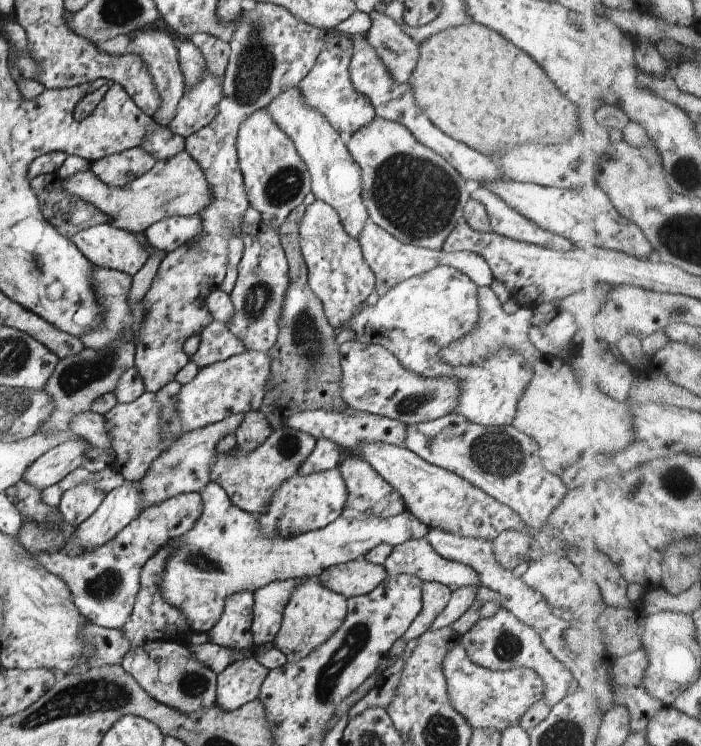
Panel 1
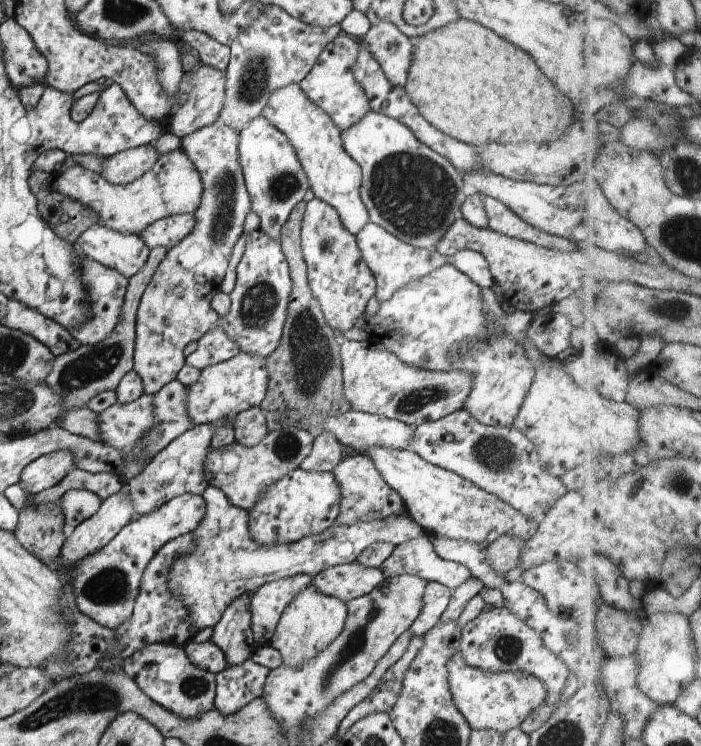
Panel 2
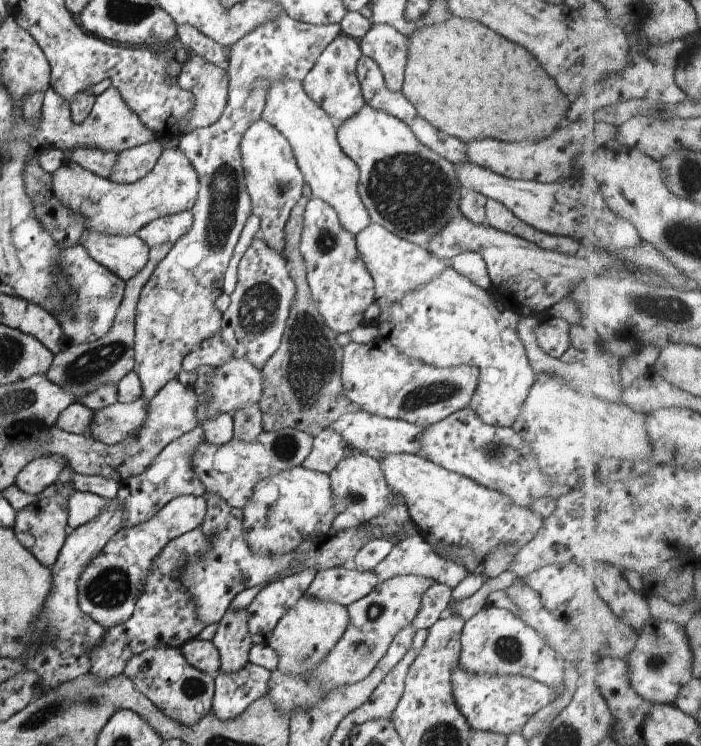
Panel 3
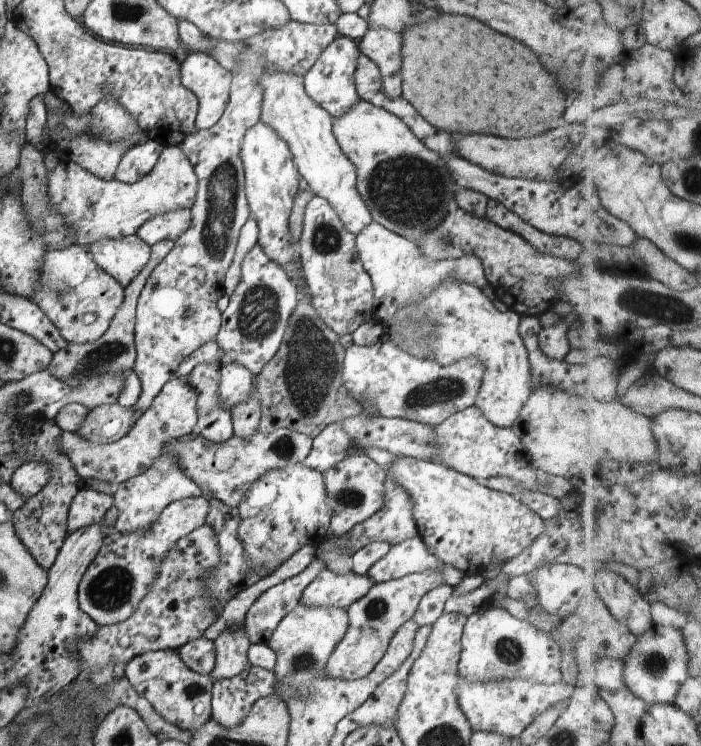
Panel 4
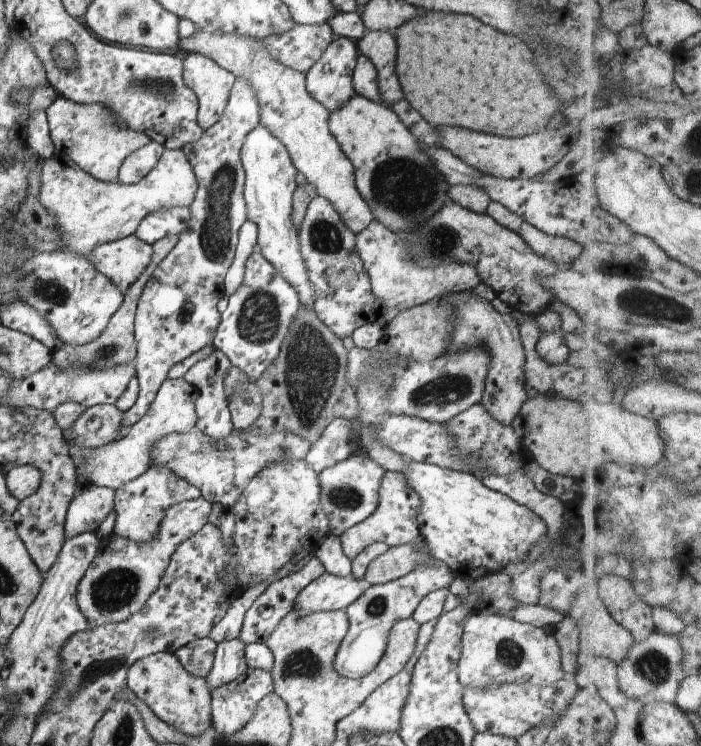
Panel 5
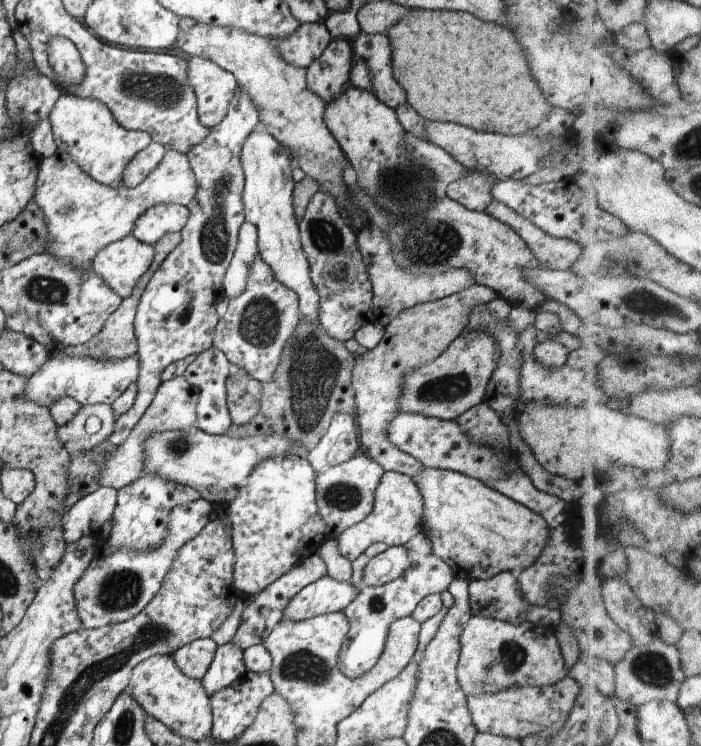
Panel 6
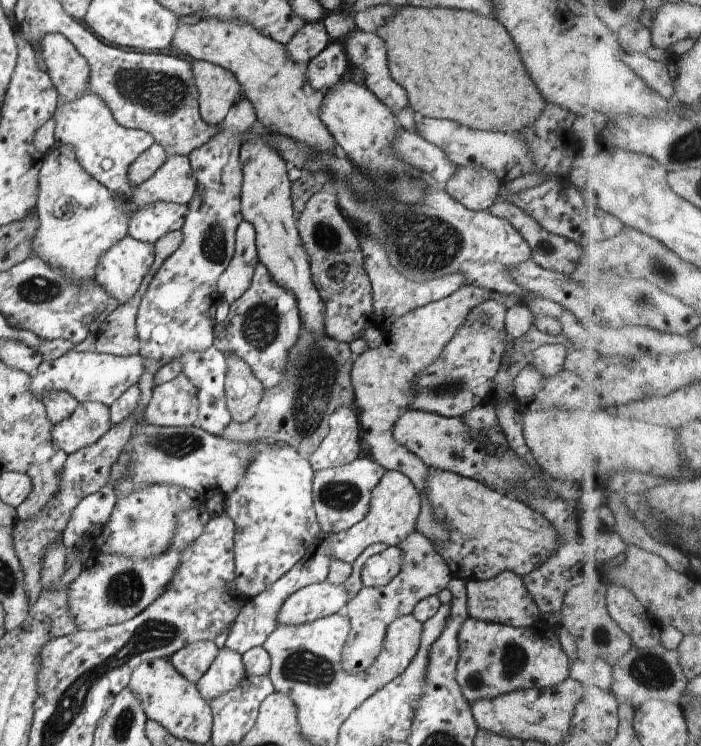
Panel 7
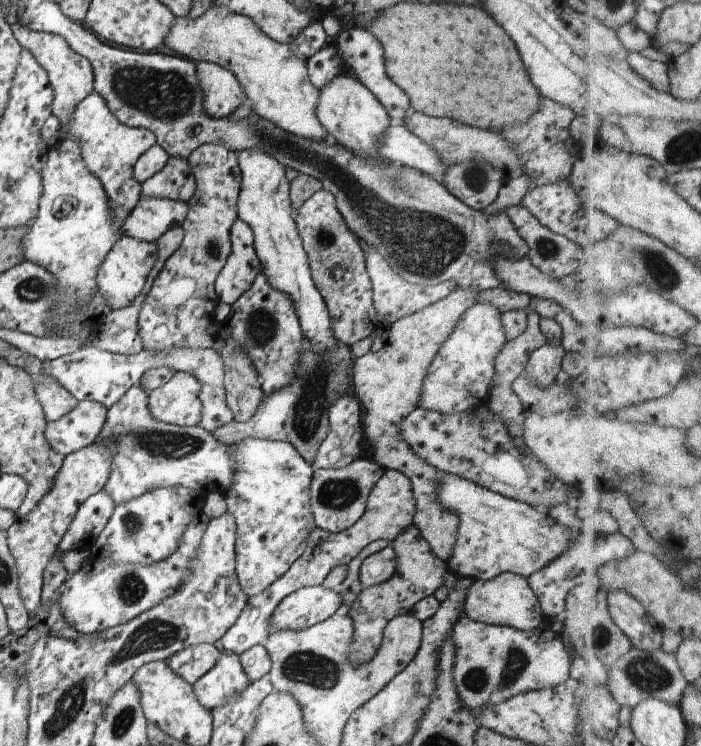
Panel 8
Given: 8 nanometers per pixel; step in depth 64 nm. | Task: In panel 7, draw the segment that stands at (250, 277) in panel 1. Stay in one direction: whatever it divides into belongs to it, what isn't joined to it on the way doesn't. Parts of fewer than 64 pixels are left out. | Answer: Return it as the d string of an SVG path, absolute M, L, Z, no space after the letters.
M262 263L255 266L250 286L238 300L229 304L229 313L226 319L215 324L214 346L225 354L234 353L246 362L254 376L263 384L264 390L278 386L282 382L289 350L296 344L302 330L301 318L296 297L292 291L278 286L270 276L268 269Z

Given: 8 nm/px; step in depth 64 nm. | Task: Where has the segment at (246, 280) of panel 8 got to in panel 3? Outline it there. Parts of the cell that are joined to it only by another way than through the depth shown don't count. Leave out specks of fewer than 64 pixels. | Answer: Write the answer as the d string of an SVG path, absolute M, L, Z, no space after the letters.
M251 214L240 233L238 242L233 250L233 257L230 259L228 270L225 272L225 281L223 282L223 292L227 295L232 294L237 285L238 265L240 259L244 256L252 241L259 234L260 221L259 218Z

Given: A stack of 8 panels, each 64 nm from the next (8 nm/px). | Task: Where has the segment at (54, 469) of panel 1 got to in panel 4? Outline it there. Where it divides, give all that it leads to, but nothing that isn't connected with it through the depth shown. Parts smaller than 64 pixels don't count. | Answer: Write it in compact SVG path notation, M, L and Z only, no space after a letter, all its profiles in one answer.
M22 462L12 473L8 484L15 493L27 499L42 490L46 481L49 481L50 475L48 463Z

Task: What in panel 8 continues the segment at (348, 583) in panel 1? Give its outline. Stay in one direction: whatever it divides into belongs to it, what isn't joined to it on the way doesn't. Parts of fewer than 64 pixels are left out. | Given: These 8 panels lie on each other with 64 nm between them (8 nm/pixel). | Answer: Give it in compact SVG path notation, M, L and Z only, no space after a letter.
M312 585L285 596L270 617L270 634L276 631L299 631L336 615L343 604L341 595L324 585Z

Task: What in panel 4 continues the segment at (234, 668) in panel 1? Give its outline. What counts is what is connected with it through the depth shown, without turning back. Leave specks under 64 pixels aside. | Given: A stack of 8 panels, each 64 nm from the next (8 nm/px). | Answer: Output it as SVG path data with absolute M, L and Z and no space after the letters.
M254 665L238 676L216 681L211 690L211 718L228 730L238 726L258 699L275 694L276 684L273 671Z

